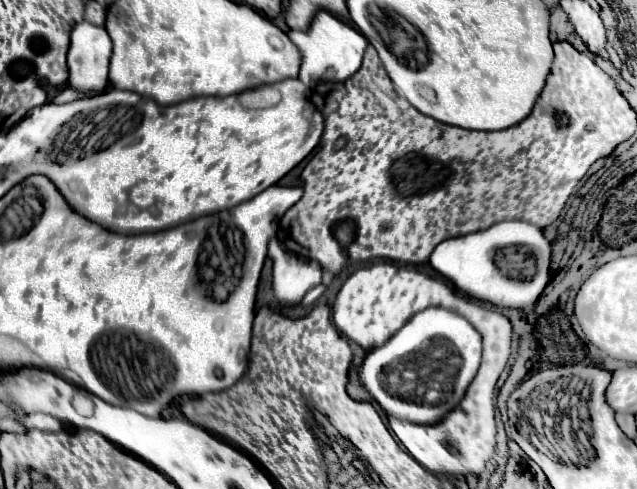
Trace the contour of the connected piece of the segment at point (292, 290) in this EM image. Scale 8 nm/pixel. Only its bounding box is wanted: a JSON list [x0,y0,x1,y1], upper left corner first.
[268,238,322,308]

